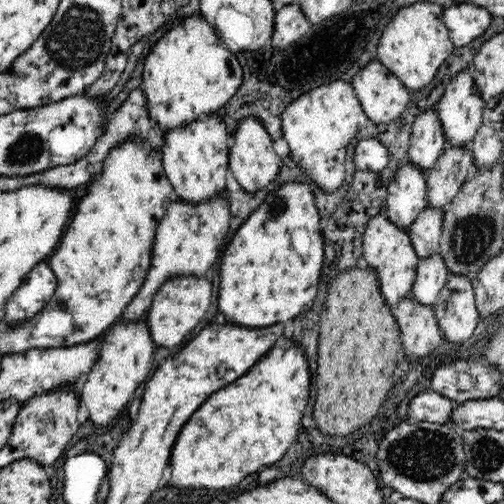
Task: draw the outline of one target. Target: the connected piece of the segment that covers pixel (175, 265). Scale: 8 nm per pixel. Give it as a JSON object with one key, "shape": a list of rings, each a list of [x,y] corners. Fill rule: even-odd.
{"shape":[[[226,192],[224,197],[214,197],[203,203],[192,205],[176,200],[159,220],[157,231],[152,244],[152,256],[150,256],[150,268],[146,274],[146,284],[142,284],[138,296],[128,304],[122,318],[116,323],[135,323],[140,318],[145,318],[152,306],[156,291],[167,280],[174,277],[192,276],[204,277],[206,271],[220,256],[224,238],[228,232],[230,222],[230,207]]]}

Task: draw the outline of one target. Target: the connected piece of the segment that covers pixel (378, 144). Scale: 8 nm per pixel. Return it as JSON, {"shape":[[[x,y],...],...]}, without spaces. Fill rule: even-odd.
{"shape":[[[377,138],[361,139],[354,148],[354,163],[362,174],[379,176],[389,161],[388,147]]]}

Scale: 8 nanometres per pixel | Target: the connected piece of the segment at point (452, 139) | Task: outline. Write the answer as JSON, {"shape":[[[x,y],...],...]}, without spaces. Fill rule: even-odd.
{"shape":[[[470,69],[460,72],[447,84],[445,92],[436,105],[436,113],[440,123],[442,123],[442,131],[444,131],[444,140],[446,140],[447,146],[468,147],[470,145],[482,124],[484,107],[484,101],[482,101],[480,91],[475,86]]]}

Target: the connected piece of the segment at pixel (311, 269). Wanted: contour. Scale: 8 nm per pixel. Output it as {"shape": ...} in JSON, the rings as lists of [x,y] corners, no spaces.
{"shape":[[[286,183],[278,187],[266,196],[266,199],[260,206],[252,212],[246,219],[246,222],[240,226],[230,239],[226,250],[222,254],[220,260],[220,286],[218,288],[218,312],[224,315],[226,323],[240,325],[246,328],[264,328],[273,324],[292,322],[295,316],[306,312],[312,306],[314,298],[316,298],[316,290],[318,290],[318,280],[320,280],[320,270],[322,270],[322,262],[324,262],[324,240],[322,234],[318,230],[318,222],[321,222],[320,213],[314,202],[313,188],[307,183]]]}

